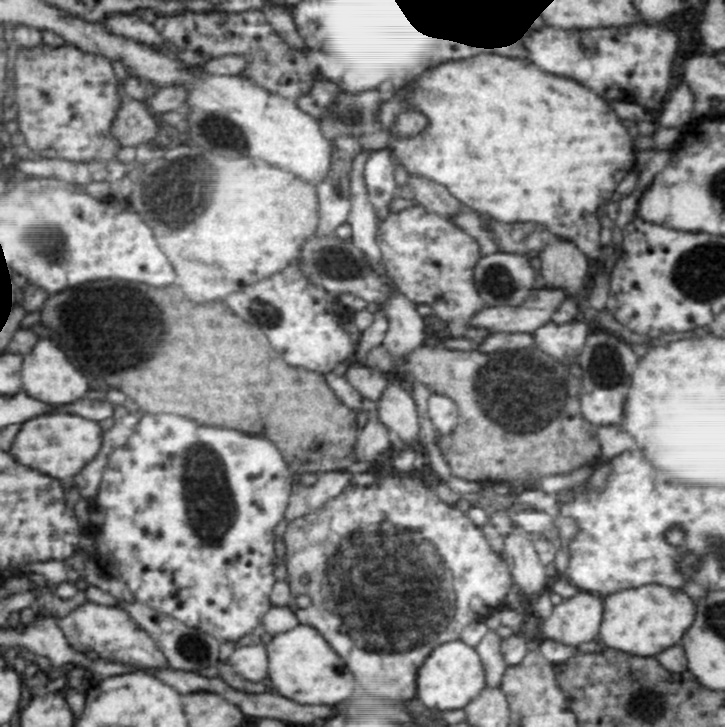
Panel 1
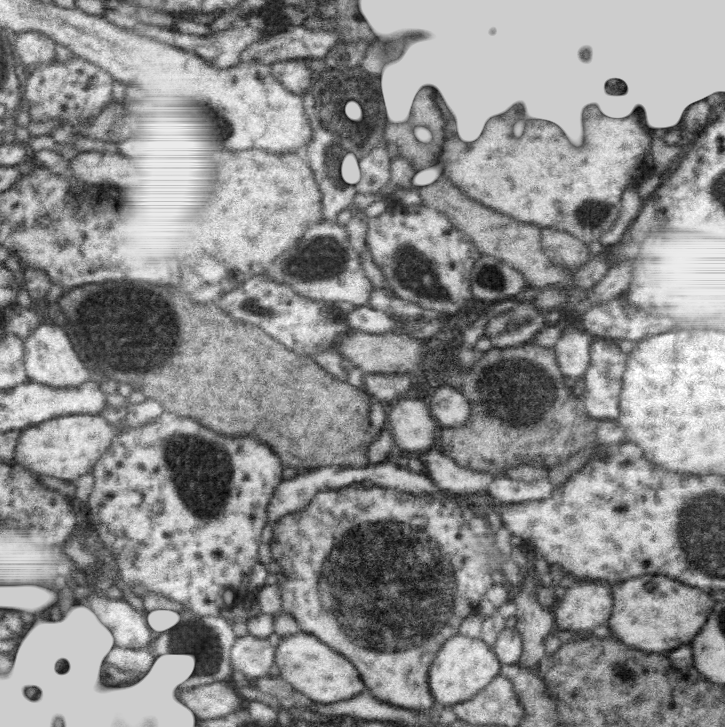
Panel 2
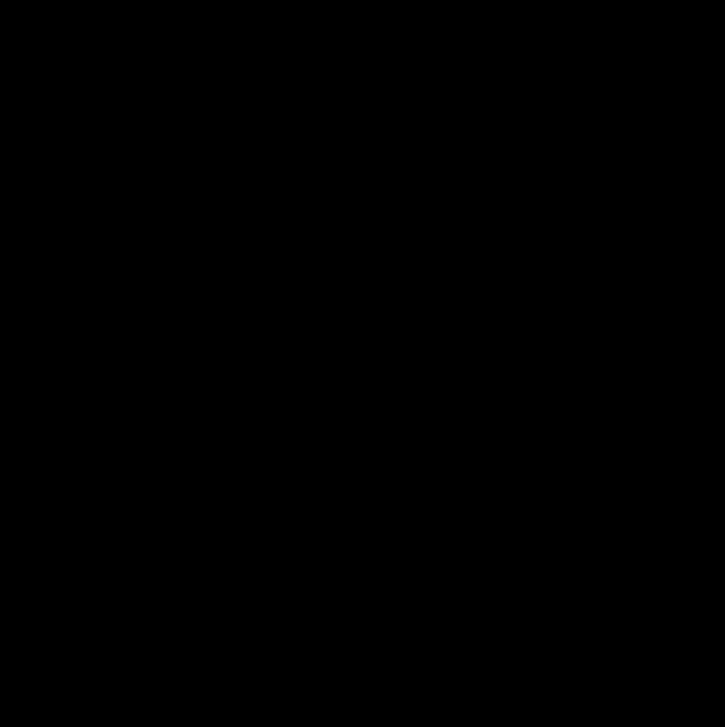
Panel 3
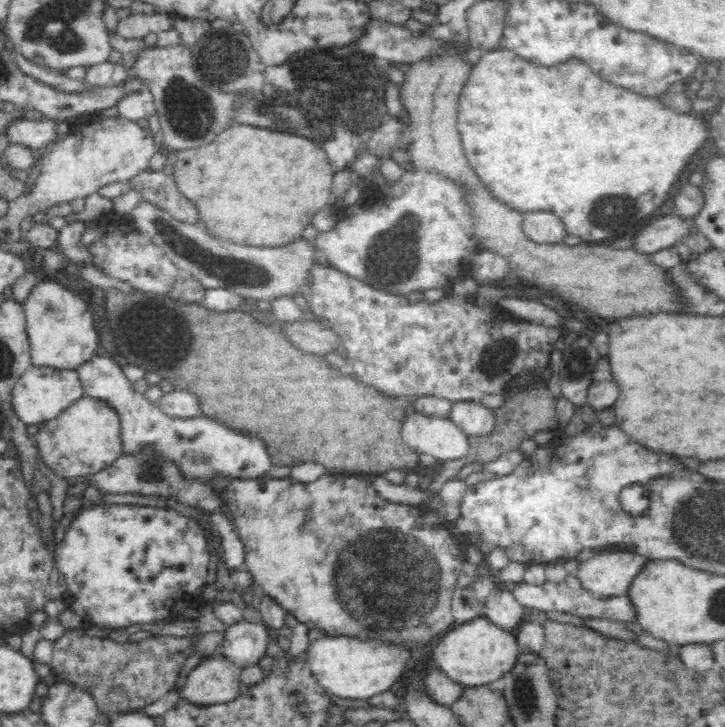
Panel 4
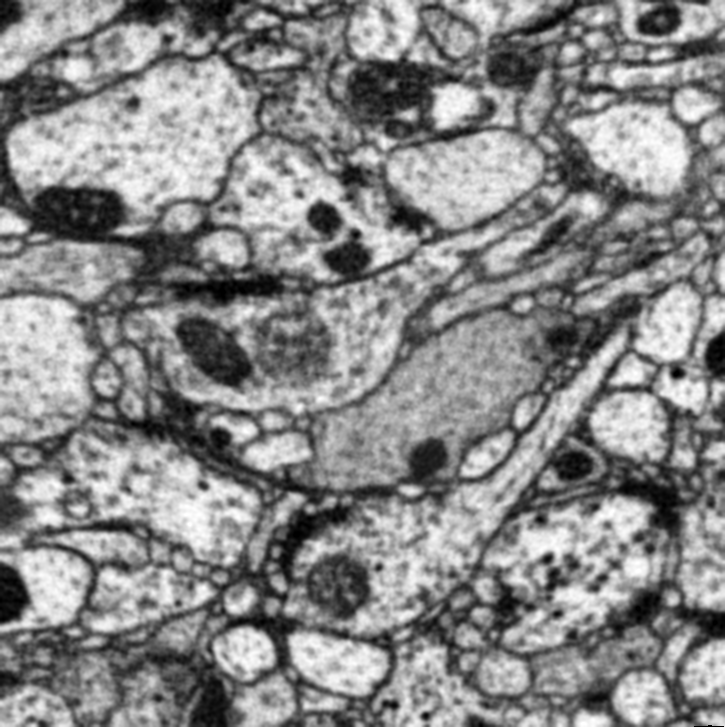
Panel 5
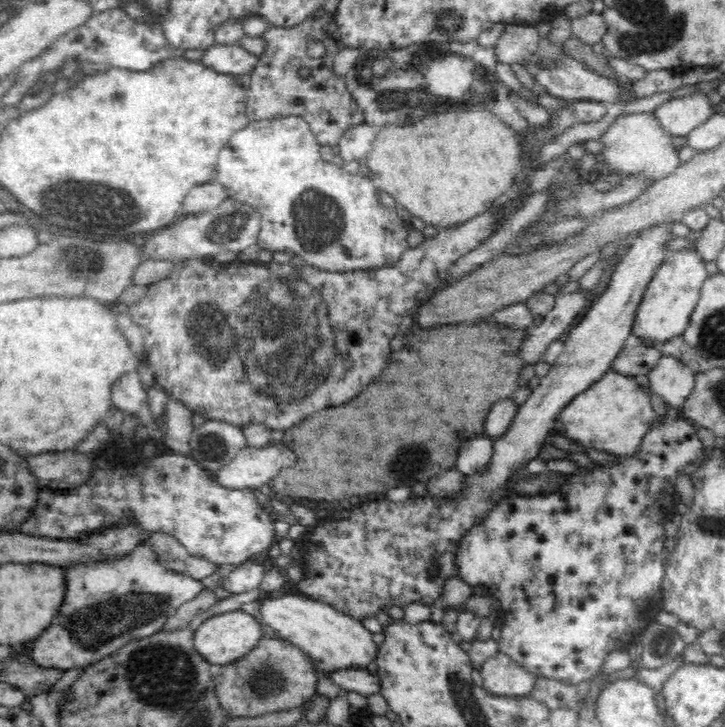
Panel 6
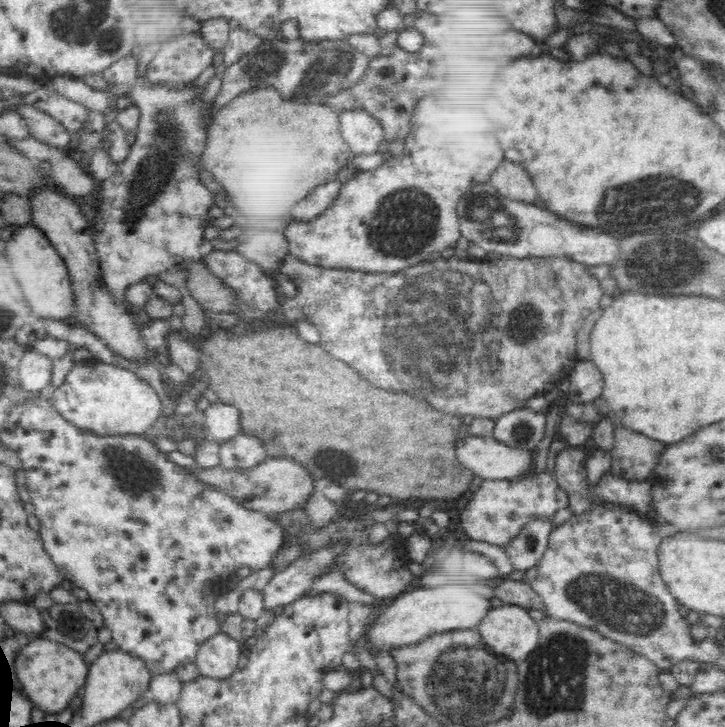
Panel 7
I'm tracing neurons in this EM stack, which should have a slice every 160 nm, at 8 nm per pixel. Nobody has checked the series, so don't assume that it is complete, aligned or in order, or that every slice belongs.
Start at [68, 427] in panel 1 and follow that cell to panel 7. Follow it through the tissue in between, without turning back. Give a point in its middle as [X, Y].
[110, 401]

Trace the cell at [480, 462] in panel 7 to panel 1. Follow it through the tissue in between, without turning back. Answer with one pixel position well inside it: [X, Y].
[396, 410]

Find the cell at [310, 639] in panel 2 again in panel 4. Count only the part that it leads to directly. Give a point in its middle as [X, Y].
[352, 669]

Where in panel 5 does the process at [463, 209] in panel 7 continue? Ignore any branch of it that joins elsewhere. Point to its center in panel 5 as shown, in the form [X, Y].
[224, 246]

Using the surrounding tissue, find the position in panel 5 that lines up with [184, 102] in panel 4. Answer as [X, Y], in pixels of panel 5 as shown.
[547, 103]

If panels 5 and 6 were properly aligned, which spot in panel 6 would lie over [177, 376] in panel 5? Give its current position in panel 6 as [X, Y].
[186, 381]

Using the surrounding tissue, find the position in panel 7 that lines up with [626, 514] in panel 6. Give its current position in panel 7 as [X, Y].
[90, 504]

